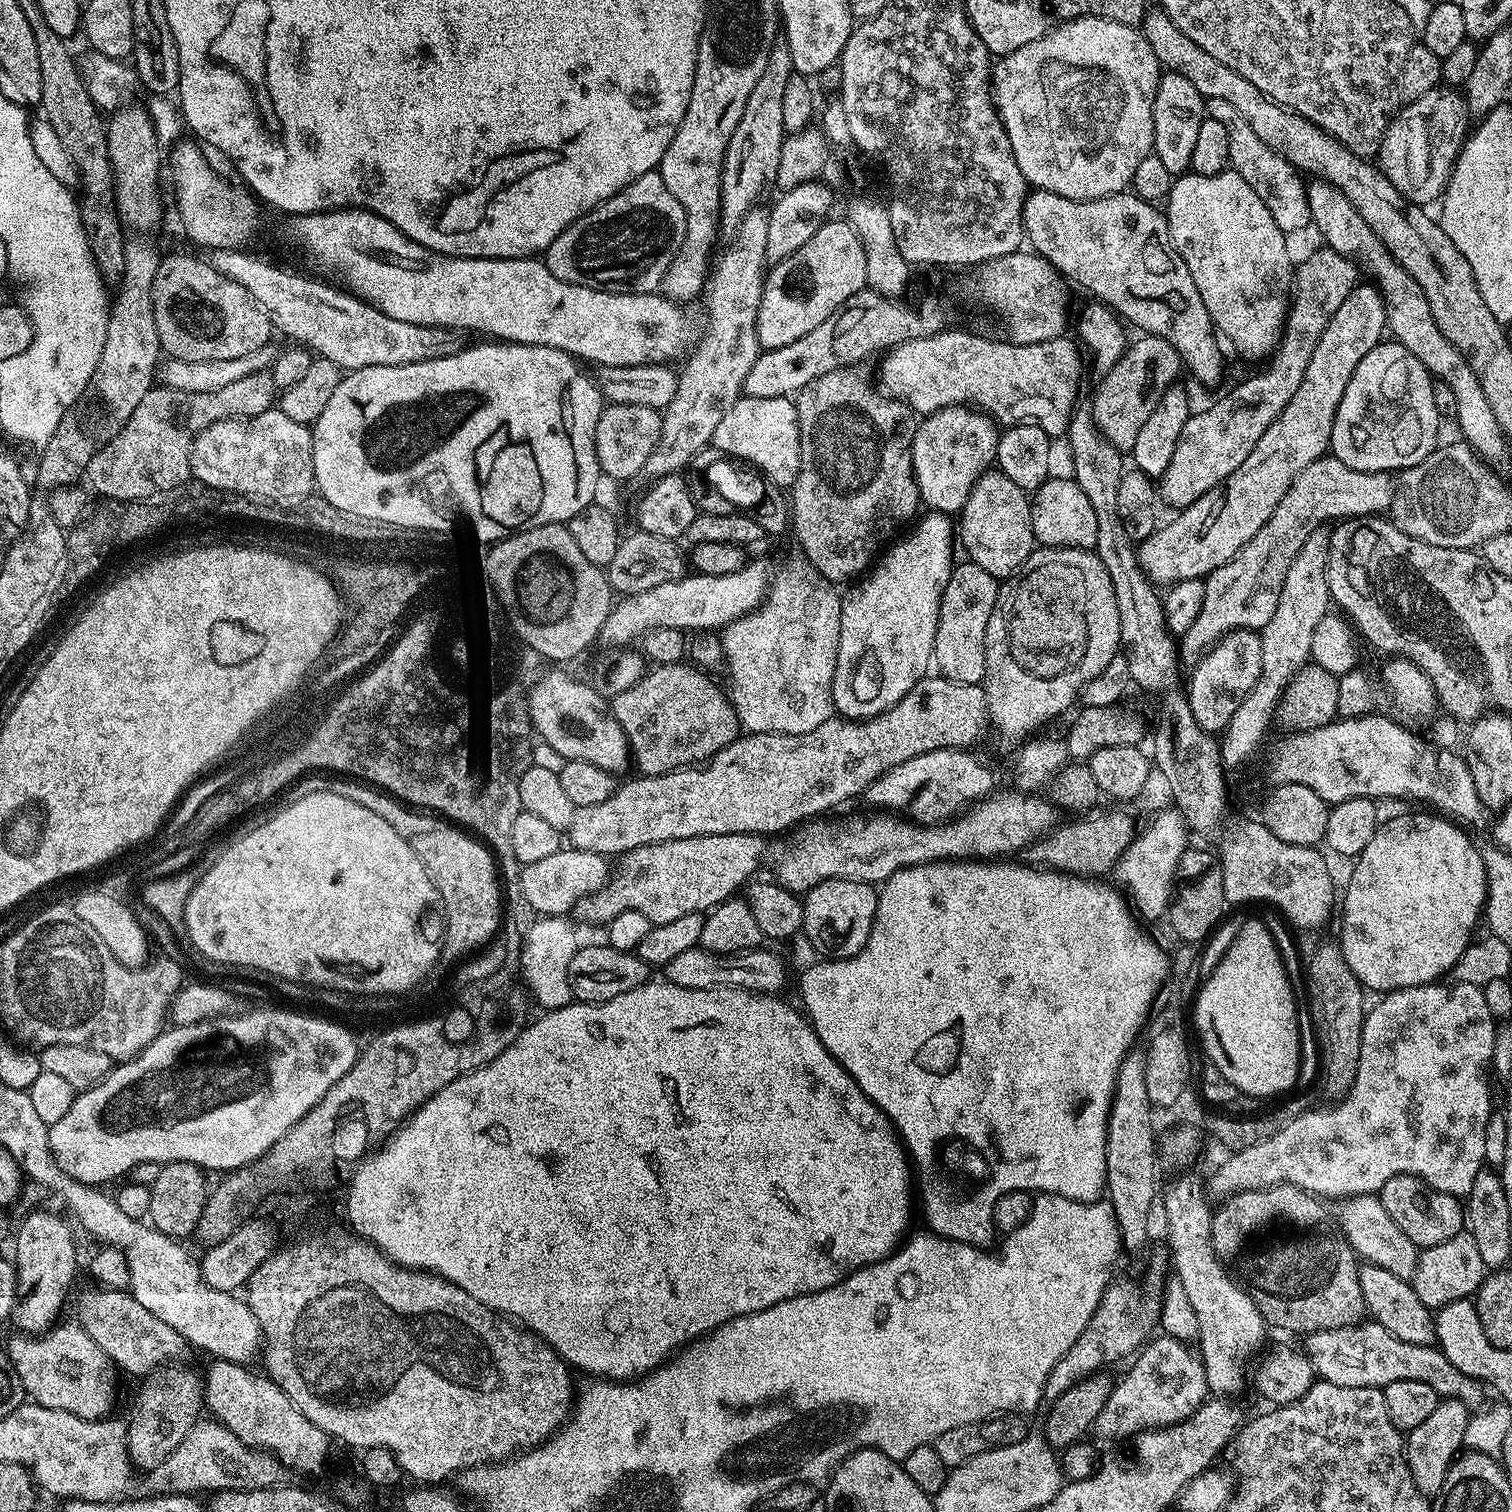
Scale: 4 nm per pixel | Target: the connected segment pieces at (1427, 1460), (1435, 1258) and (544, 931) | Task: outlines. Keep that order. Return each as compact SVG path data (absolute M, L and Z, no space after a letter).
M1441 1399L1434 1410L1414 1430L1406 1434L1404 1456L1408 1459L1410 1474L1423 1496L1432 1498L1442 1490L1442 1482L1450 1470L1453 1460L1460 1455L1463 1445L1463 1431L1470 1417L1469 1405L1460 1400Z
M1465 1230L1446 1242L1438 1242L1438 1246L1423 1249L1417 1258L1410 1283L1421 1302L1428 1308L1437 1310L1456 1299L1469 1299L1480 1289L1485 1275L1486 1269L1478 1254L1478 1245L1474 1243L1472 1233Z
M539 917L531 923L522 941L520 970L522 978L533 988L537 1000L547 1011L564 1008L573 1001L572 986L569 982L569 968L580 941L567 917Z

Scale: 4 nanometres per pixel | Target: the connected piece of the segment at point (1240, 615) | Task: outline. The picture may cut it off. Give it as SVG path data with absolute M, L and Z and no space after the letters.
M1331 454L1312 460L1306 470L1296 475L1290 490L1282 494L1282 502L1278 502L1266 526L1230 562L1218 566L1204 580L1202 610L1198 610L1198 618L1194 618L1190 630L1178 637L1181 665L1198 663L1228 632L1264 628L1274 618L1286 570L1290 570L1290 562L1294 562L1312 531L1327 525L1327 520L1340 522L1353 516L1387 513L1392 506L1393 491L1394 480L1389 473L1354 470Z

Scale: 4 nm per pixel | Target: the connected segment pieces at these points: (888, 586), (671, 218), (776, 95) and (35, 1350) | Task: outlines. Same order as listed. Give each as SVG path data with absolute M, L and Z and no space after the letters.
M928 510L923 514L924 517L921 515L915 521L916 532L910 533L905 540L897 539L875 561L871 571L859 582L853 583L849 587L853 588L848 593L846 591L843 593L840 602L838 662L834 670L832 687L833 709L843 719L868 720L872 716L890 710L917 682L929 675L930 665L934 660L932 651L934 638L938 634L938 614L942 606L942 594L946 590L946 582L954 567L954 559L952 560L954 524L953 521L952 524L948 521L951 519L943 512Z
M659 171L647 172L558 234L542 259L562 282L603 292L656 292L687 232L682 202L666 190Z
M773 44L766 58L766 70L762 70L762 78L758 78L754 85L750 99L746 101L746 110L742 110L742 118L738 126L734 126L734 134L730 134L730 142L726 146L720 187L720 230L725 237L735 236L749 210L763 201L760 199L768 188L768 176L770 180L776 175L786 137L782 126L782 101L786 82L793 75L787 44Z
M57 1323L43 1334L29 1338L24 1334L12 1334L6 1345L8 1361L22 1382L29 1401L46 1406L50 1410L66 1410L66 1414L78 1414L78 1418L103 1420L109 1415L116 1392L108 1377L110 1361L86 1330L79 1323Z

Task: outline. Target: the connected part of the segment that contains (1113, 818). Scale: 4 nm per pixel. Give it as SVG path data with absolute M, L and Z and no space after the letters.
M1104 812L1101 816L1096 815L1073 819L1076 820L1073 824L1061 823L1047 836L1029 844L1026 849L1027 863L1045 870L1085 878L1100 878L1103 877L1103 872L1111 873L1126 846L1132 841L1134 827L1132 828L1131 818L1124 812Z

